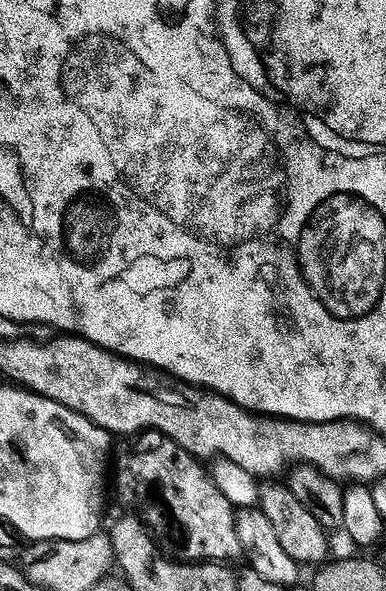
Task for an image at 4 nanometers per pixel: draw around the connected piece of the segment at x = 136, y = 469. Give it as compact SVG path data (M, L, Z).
M153 429L143 430L121 441L124 442L120 446L115 446L114 459L116 455L116 493L122 504L136 505L141 501L142 504L148 505L151 501L157 501L168 512L169 519L180 528L180 533L184 536L184 553L188 556L185 558L193 562L232 563L236 556L241 556L234 506L218 491L205 468L200 467L201 462L197 458L178 443L174 443L174 439Z

